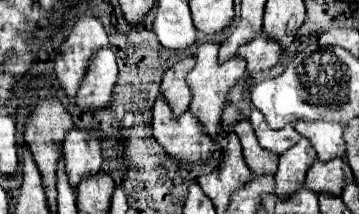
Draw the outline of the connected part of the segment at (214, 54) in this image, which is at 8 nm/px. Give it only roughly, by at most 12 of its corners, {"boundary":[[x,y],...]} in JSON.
{"boundary":[[204,43],[188,73],[188,111],[212,139],[220,135],[228,91],[246,75],[236,55],[218,63]]}

